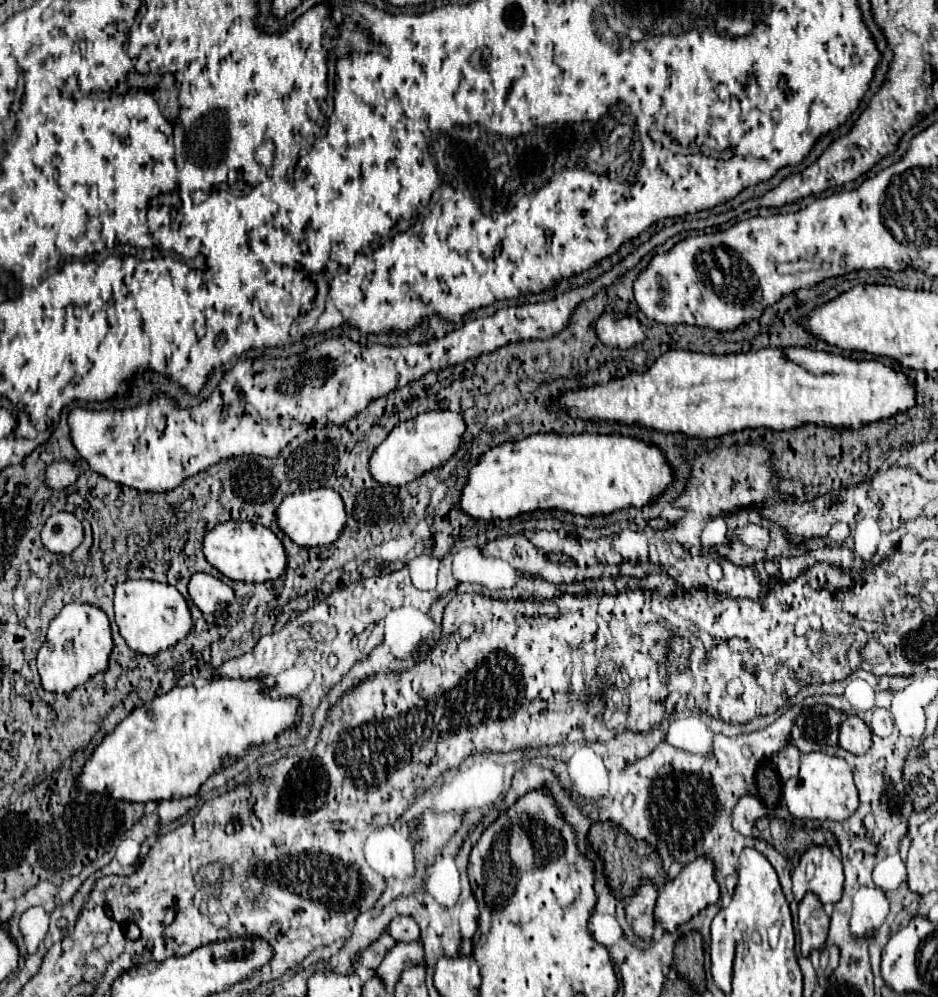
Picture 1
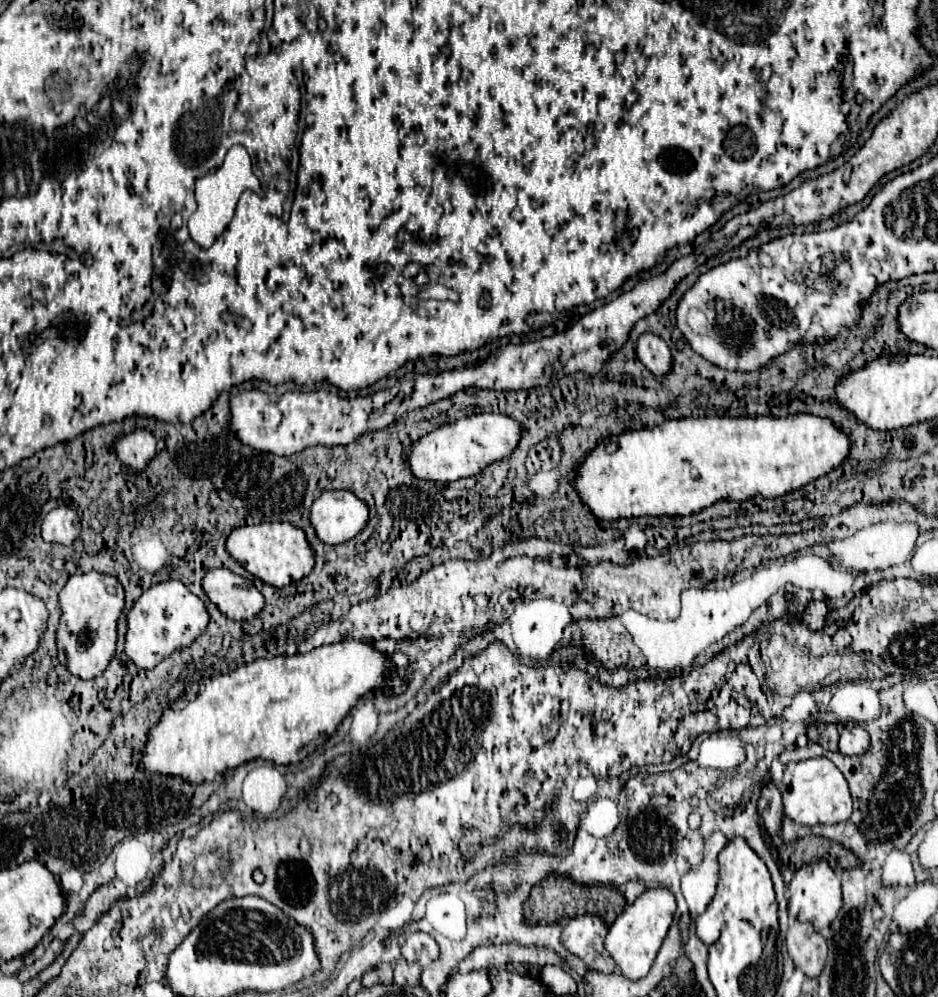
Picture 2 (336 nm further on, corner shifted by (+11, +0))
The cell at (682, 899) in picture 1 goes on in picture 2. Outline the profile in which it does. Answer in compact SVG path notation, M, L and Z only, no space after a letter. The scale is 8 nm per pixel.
M649 888L631 906L627 906L623 914L611 924L605 938L605 950L611 954L611 958L619 966L619 972L625 978L639 980L649 972L663 944L663 938L671 926L673 914L675 914L675 896L665 888Z

